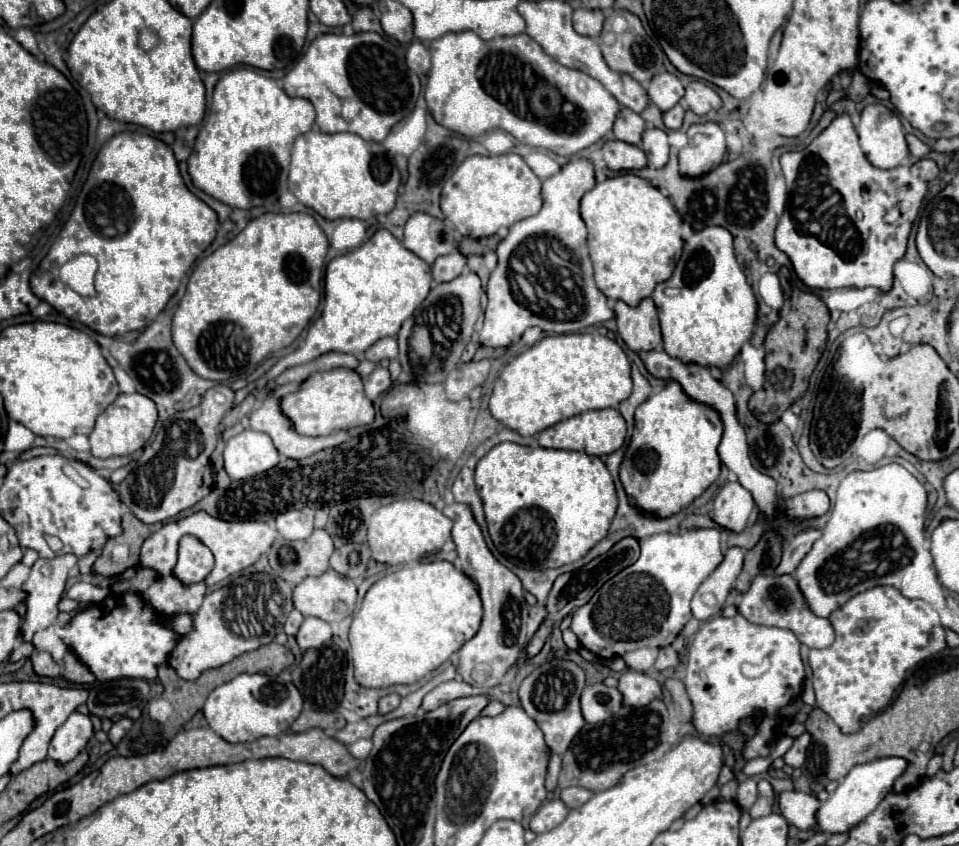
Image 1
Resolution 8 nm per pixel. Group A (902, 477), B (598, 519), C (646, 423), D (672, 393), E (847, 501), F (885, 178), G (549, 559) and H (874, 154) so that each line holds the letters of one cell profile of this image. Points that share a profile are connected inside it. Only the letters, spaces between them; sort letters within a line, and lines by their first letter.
A E
B G
C D
F
H

